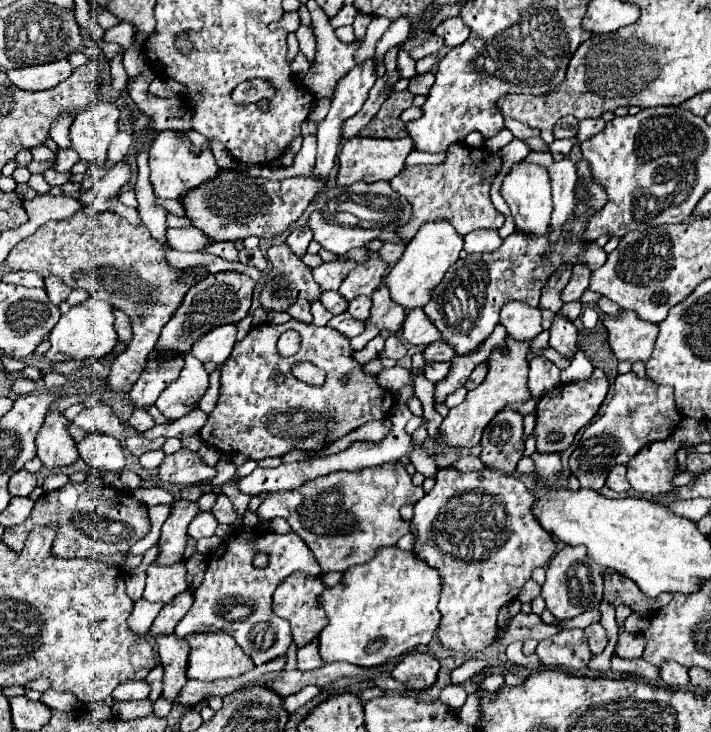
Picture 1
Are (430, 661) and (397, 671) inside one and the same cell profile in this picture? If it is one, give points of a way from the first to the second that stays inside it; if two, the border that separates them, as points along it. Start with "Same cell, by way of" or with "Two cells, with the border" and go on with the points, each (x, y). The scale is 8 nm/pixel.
Same cell, by way of (413, 669)

